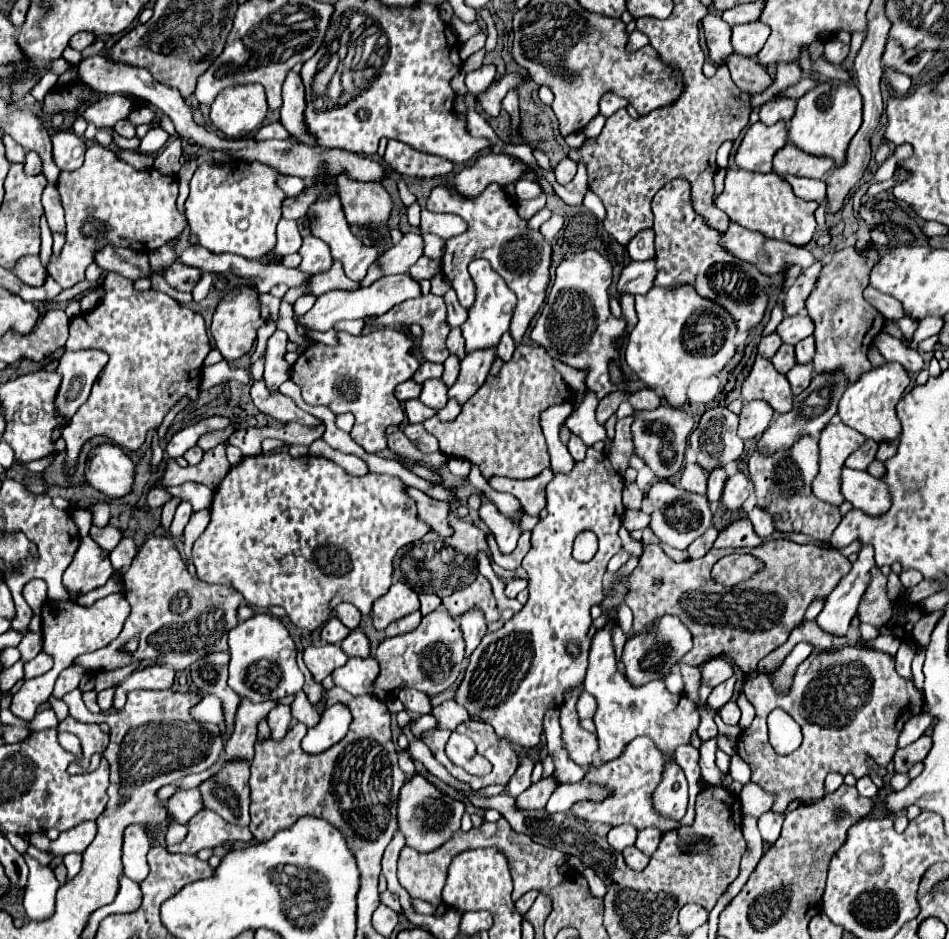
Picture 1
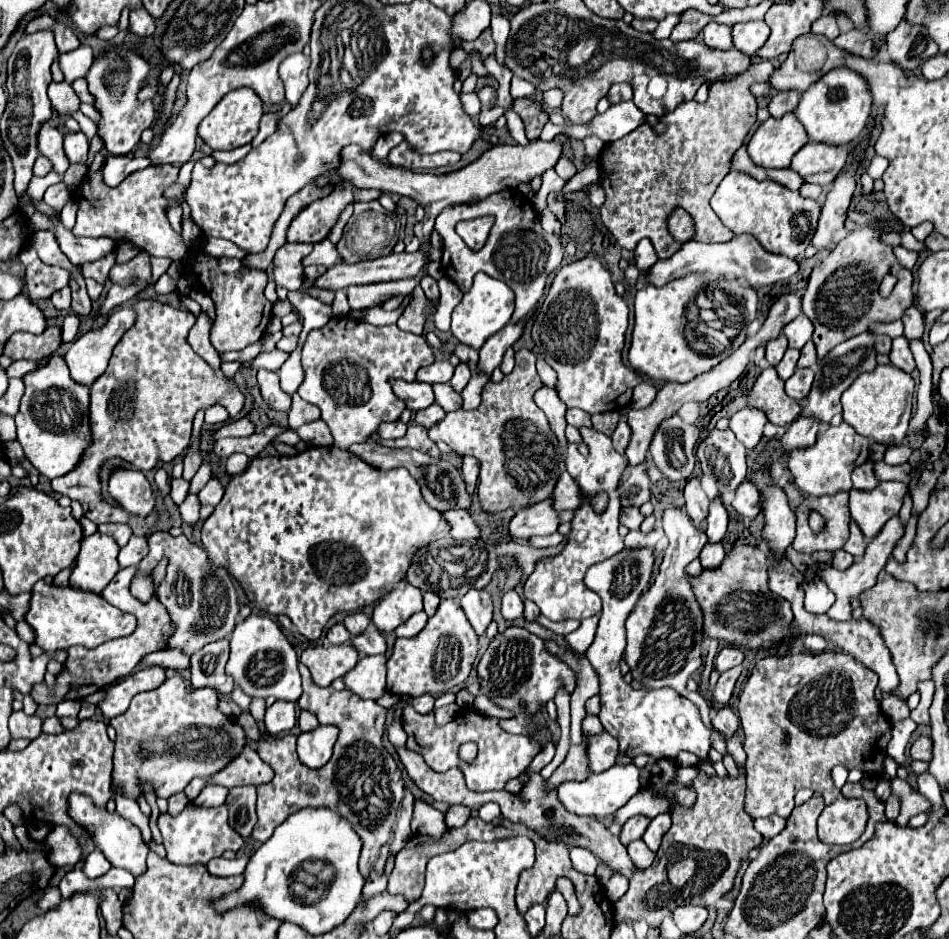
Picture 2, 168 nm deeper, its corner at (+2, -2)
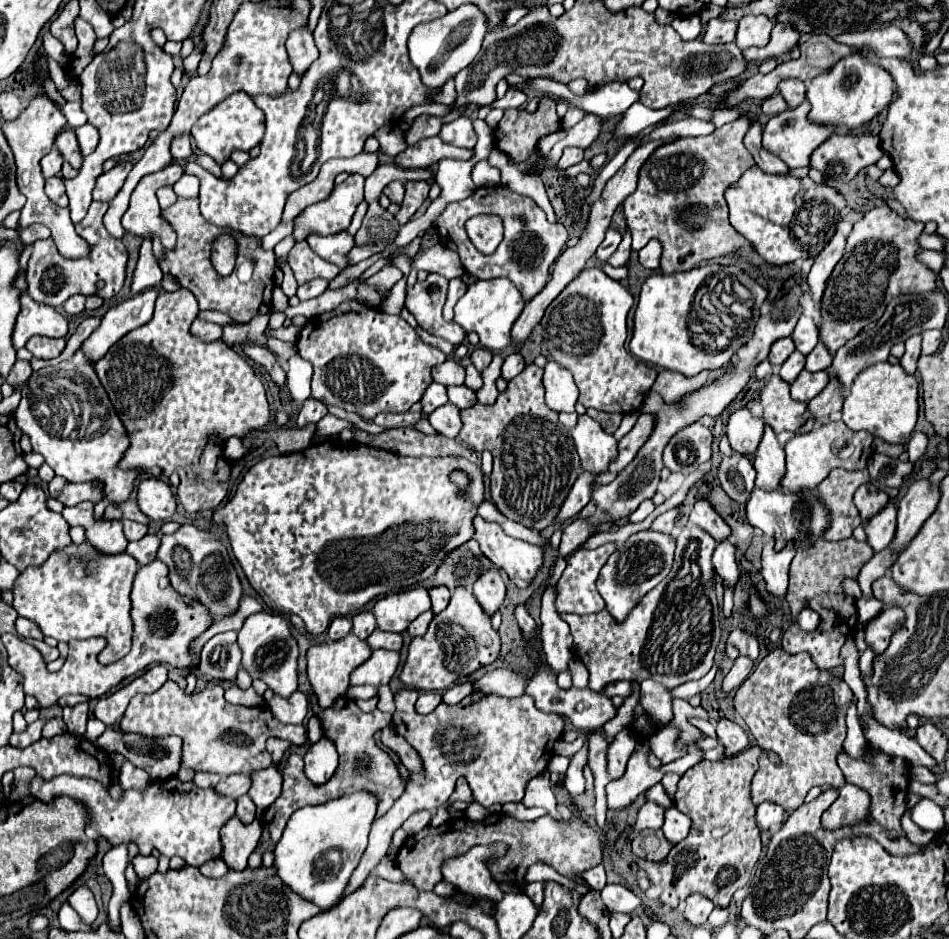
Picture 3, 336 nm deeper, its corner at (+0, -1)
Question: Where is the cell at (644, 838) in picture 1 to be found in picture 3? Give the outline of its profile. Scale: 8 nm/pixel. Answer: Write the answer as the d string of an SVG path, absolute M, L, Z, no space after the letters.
M675 806L665 810L665 822L661 830L671 844L677 844L679 840L683 840L689 834L689 828L691 828L691 820L685 814L681 814Z

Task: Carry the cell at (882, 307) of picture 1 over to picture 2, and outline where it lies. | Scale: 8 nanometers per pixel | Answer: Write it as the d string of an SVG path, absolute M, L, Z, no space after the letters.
M911 307L905 311L905 315L901 317L903 325L905 325L905 331L907 331L907 339L909 341L915 341L915 339L923 339L925 335L925 321L923 321L923 315L919 313L917 307Z

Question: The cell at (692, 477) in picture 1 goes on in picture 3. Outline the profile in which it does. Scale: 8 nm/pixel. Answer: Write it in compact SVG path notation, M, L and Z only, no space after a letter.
M701 498L695 502L695 506L689 514L689 522L697 524L705 532L709 532L715 540L725 540L731 532L729 526L725 524L725 520L715 512L715 508L709 504L707 498Z

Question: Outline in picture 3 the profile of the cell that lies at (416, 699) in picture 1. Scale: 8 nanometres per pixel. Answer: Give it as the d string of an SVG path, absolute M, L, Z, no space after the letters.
M423 692L421 696L419 696L419 700L417 700L417 712L419 714L429 714L429 712L433 712L435 710L435 706L441 702L441 696L443 696L443 692Z

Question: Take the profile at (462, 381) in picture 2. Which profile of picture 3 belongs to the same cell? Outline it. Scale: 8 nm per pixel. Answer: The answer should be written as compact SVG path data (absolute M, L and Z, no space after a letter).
M469 364L469 366L465 368L465 372L467 372L467 376L465 376L465 386L471 388L471 390L479 390L481 384L483 384L483 380L481 380L481 374L475 370L475 366Z

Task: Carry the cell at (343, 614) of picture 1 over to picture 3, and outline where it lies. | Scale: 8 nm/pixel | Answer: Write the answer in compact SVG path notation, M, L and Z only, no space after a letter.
M359 612L351 618L351 622L353 622L353 634L359 636L361 640L365 640L377 628L375 616L371 612Z

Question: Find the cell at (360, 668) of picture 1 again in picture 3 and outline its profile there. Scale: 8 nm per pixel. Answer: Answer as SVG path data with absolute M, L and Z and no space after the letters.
M375 650L371 658L351 674L351 684L369 684L375 688L385 686L393 678L397 664L399 664L399 652Z

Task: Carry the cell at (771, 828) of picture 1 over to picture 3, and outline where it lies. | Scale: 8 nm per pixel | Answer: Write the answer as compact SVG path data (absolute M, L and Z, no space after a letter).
M761 802L755 812L755 822L761 832L777 830L783 824L783 808L773 802Z

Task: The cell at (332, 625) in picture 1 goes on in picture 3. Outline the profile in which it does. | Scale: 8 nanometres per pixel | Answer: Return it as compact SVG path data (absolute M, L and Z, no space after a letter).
M339 616L339 618L335 618L331 622L331 626L329 626L327 632L329 632L331 640L341 640L341 638L345 638L351 632L351 620L345 618L345 616Z

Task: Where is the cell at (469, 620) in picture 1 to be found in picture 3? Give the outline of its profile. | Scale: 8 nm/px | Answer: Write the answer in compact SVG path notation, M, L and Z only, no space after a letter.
M495 568L489 572L483 572L479 580L473 584L473 594L477 602L481 604L481 608L485 610L485 614L493 616L501 608L505 598L505 584L499 572Z

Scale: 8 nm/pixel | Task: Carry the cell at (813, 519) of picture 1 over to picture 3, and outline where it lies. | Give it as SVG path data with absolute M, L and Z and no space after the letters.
M831 378L831 382L825 386L825 390L821 390L821 394L817 394L815 398L809 400L807 410L809 410L809 416L815 418L817 424L821 424L823 418L829 418L831 412L841 408L841 402L843 402L841 386L835 378Z

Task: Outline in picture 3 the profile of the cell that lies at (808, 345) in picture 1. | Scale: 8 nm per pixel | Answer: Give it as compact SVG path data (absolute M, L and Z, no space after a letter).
M821 342L807 354L807 364L805 370L809 372L817 372L817 370L827 370L831 364L831 354L827 352L825 346L821 346Z

